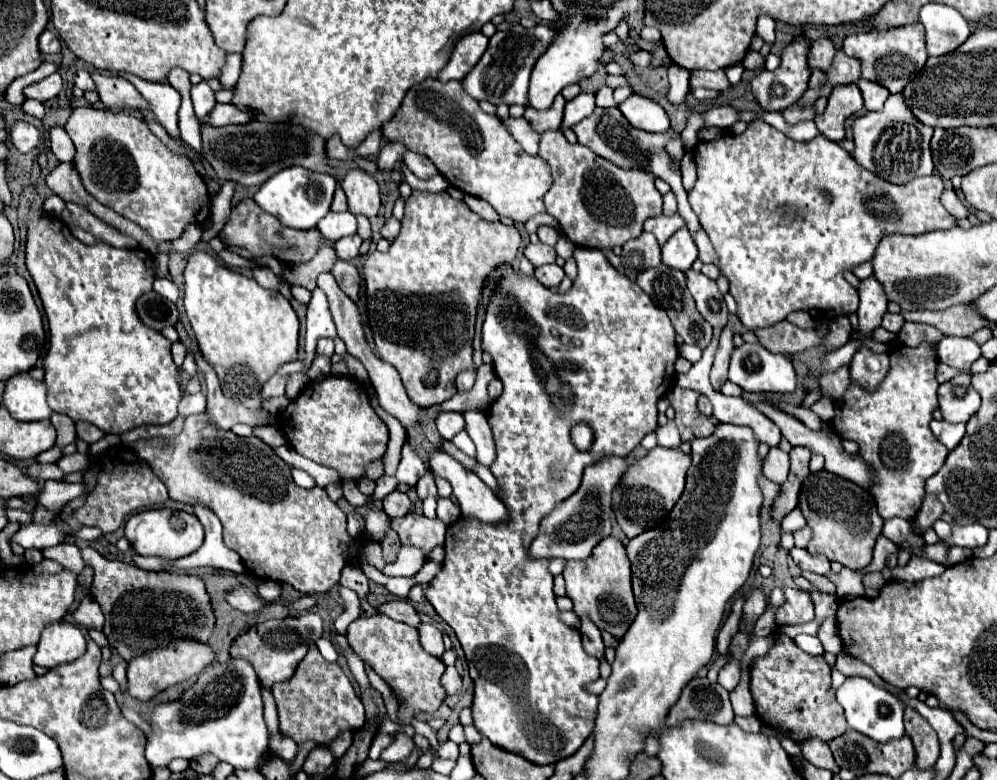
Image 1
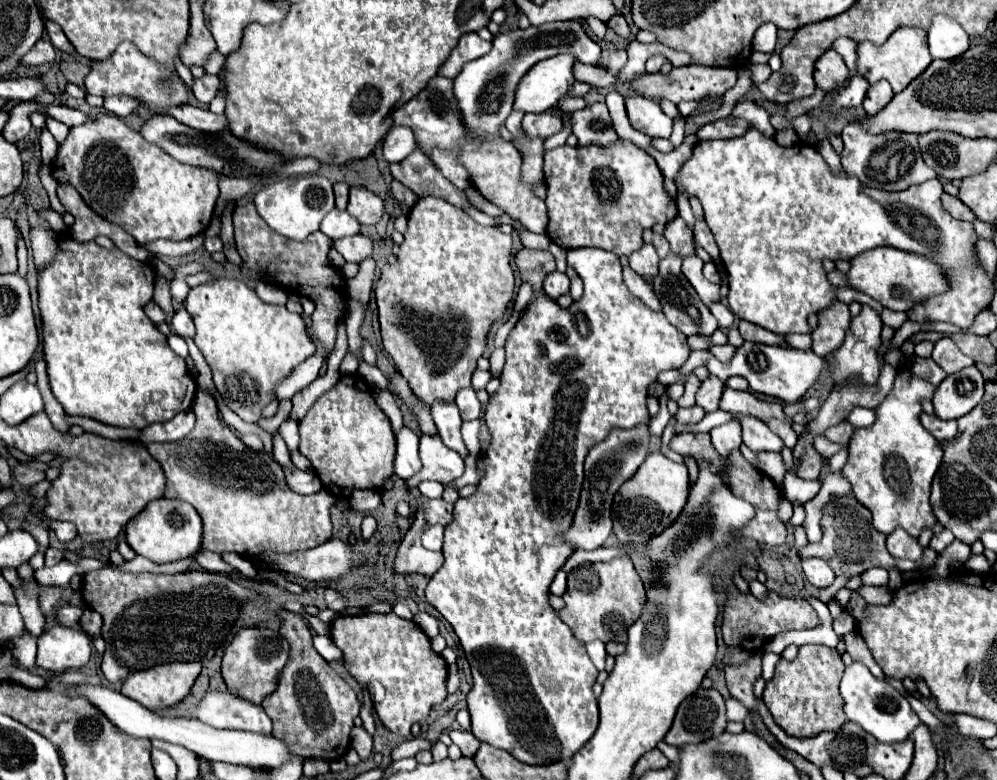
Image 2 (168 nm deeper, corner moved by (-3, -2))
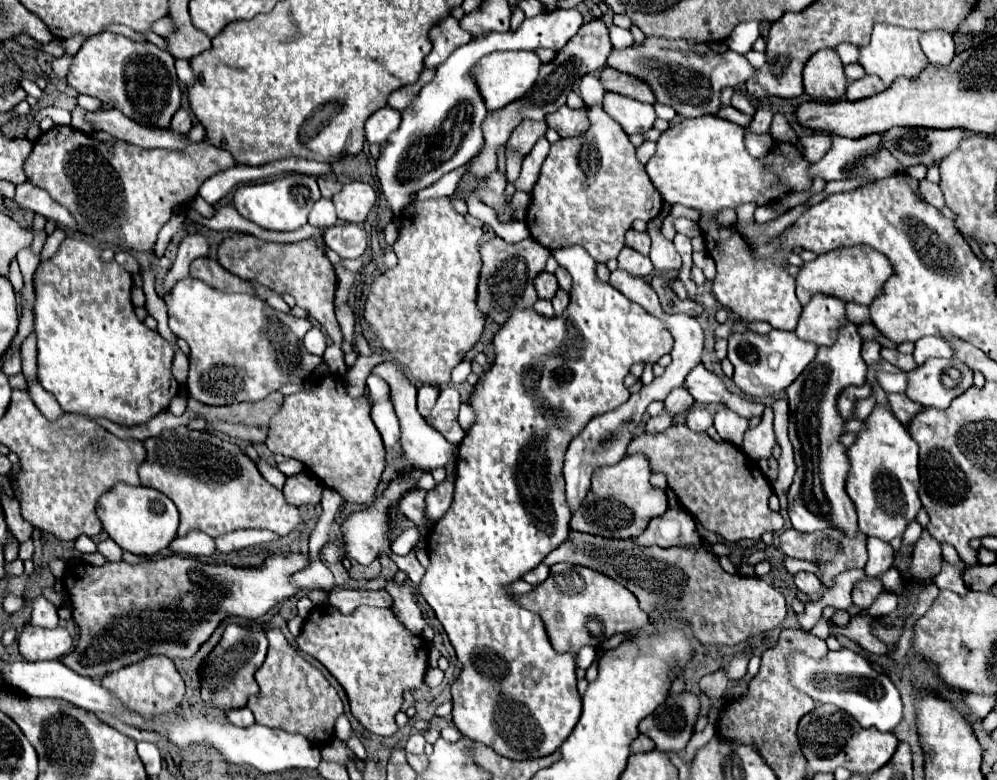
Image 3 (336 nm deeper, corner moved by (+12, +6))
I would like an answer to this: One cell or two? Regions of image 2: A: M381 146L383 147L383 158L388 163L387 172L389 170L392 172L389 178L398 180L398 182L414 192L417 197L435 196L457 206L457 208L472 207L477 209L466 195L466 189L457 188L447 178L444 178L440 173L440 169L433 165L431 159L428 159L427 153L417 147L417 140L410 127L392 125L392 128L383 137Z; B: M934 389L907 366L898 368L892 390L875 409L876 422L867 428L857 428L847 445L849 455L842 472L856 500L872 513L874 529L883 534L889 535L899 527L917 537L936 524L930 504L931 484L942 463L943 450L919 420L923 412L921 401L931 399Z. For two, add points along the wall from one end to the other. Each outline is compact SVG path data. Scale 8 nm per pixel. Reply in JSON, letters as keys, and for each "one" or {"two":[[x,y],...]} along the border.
{"A":{"two":[[417,147],[399,162],[390,162],[388,164]]},"B":"one"}

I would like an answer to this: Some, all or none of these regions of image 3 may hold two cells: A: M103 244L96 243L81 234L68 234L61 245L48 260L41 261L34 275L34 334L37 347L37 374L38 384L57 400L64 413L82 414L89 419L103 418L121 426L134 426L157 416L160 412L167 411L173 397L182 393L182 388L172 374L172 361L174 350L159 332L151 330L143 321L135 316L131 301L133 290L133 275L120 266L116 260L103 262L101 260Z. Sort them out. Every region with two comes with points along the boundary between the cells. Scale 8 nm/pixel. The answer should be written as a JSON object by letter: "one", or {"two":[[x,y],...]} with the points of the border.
{"A":"one"}

